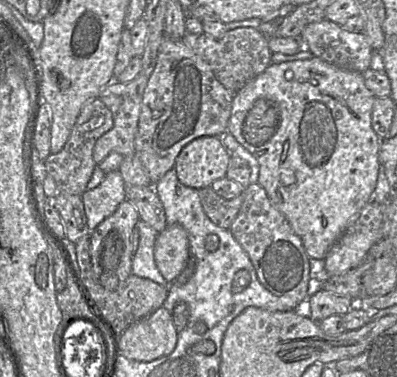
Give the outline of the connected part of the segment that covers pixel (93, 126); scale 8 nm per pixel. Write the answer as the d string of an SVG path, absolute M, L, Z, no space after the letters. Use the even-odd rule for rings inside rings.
M99 97L84 104L63 149L57 154L50 154L45 160L47 174L55 180L57 185L57 194L82 196L96 167L93 159L95 143L102 135L110 131L113 125L113 115Z

